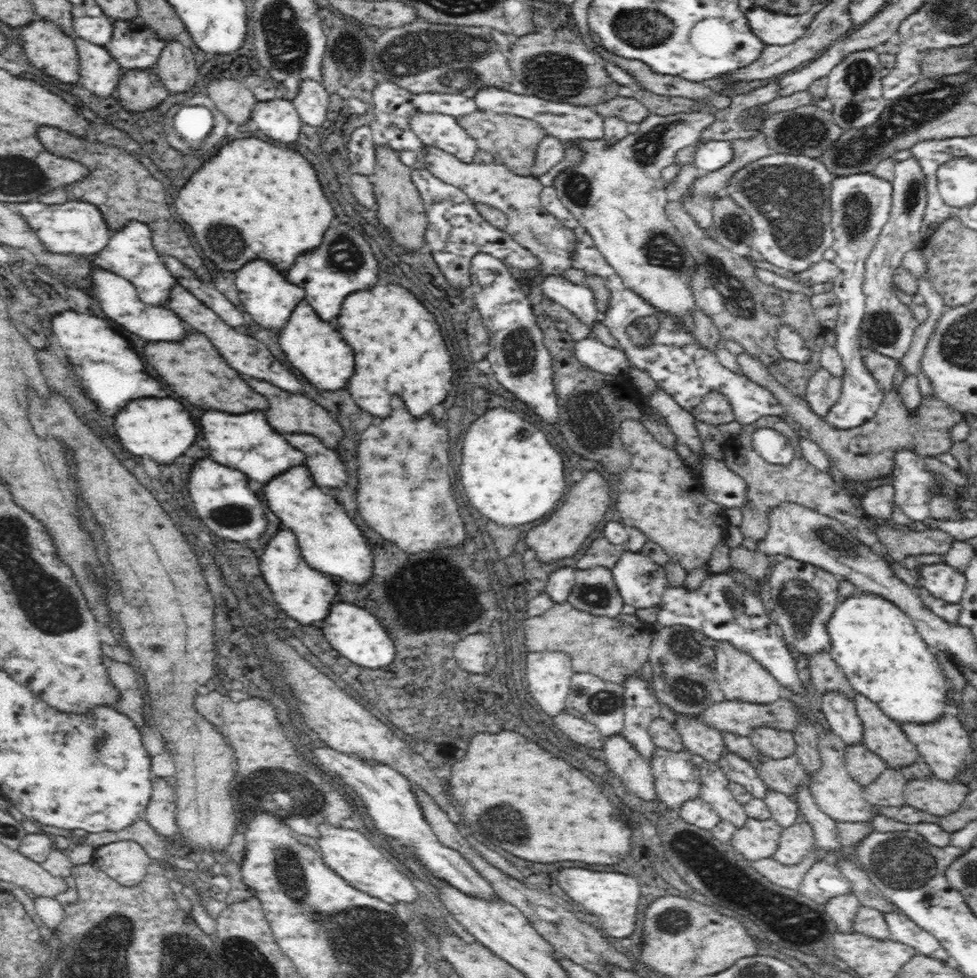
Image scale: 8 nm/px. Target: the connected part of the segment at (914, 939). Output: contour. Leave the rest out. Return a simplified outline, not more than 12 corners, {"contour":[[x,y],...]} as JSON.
{"contour":[[904,913],[883,915],[890,938],[944,962],[940,941]]}

